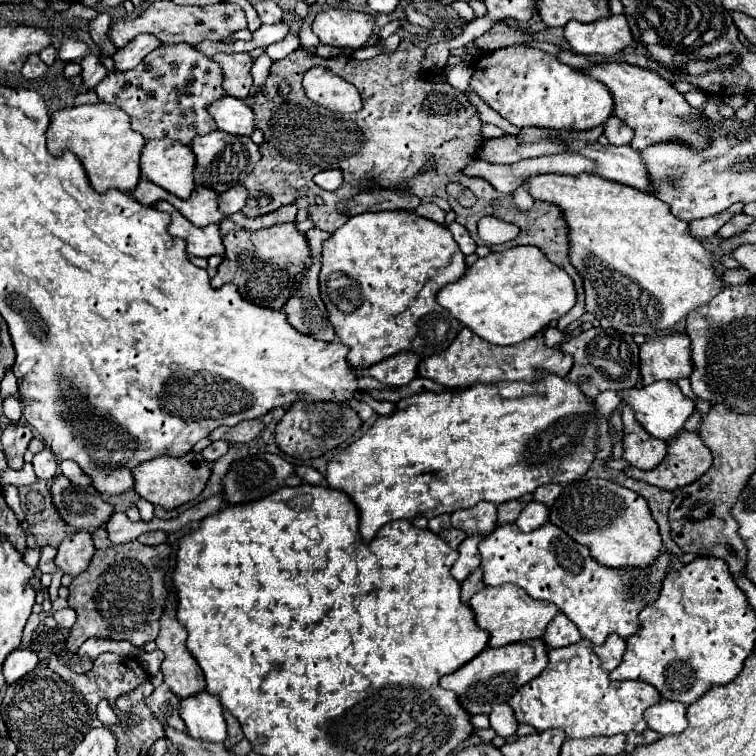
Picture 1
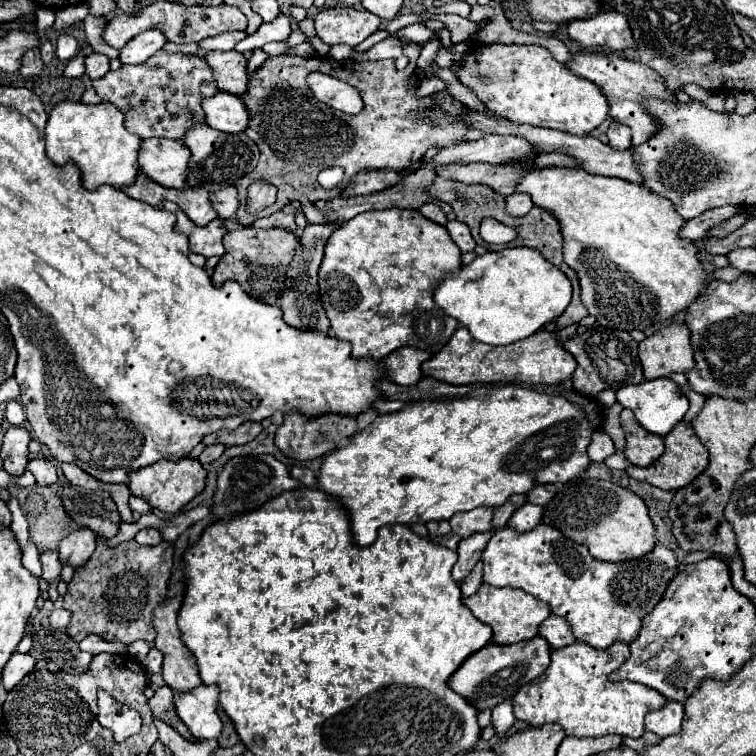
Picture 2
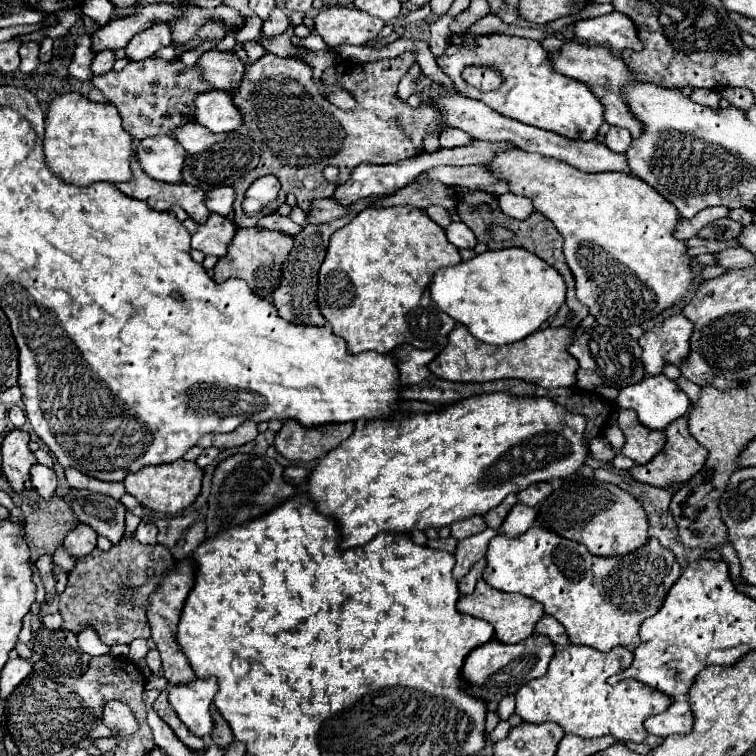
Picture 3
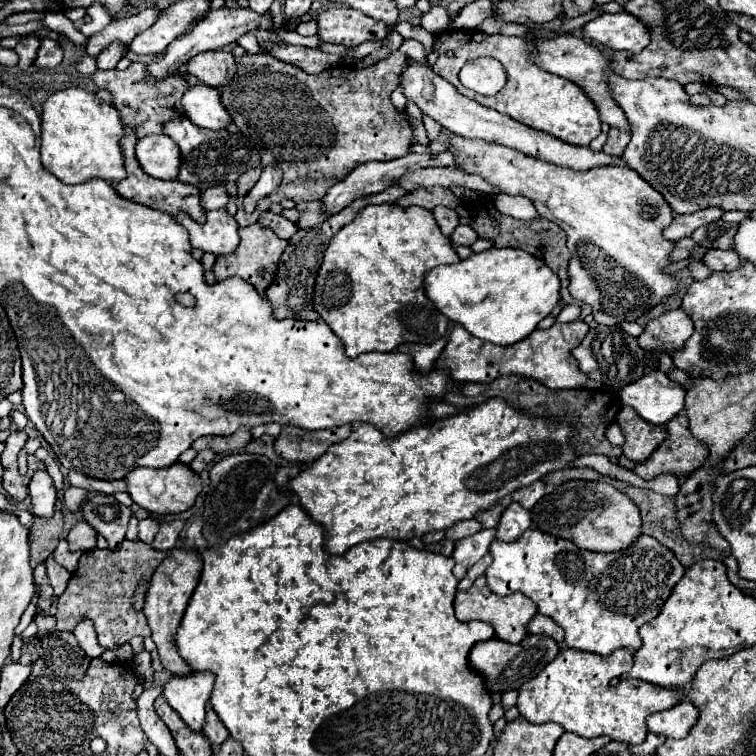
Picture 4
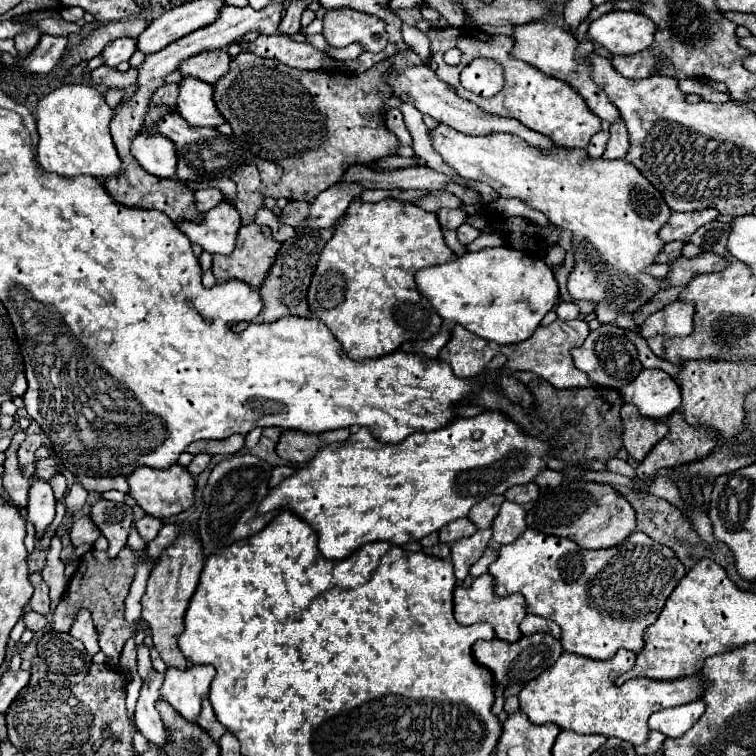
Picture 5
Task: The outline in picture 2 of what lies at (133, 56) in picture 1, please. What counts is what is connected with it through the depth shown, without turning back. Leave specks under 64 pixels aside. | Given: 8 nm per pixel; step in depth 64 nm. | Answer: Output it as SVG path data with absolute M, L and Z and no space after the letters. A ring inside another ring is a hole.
M148 30L144 34L138 34L120 50L120 62L122 64L146 62L164 44L166 44L166 36L162 36L160 30Z

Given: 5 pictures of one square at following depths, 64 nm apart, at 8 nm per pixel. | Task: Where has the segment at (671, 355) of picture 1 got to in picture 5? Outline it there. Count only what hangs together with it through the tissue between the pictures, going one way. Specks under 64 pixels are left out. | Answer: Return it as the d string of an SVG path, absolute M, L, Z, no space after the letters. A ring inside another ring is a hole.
M676 300L656 314L648 316L640 328L642 338L650 338L656 334L662 336L688 336L694 330L694 304Z

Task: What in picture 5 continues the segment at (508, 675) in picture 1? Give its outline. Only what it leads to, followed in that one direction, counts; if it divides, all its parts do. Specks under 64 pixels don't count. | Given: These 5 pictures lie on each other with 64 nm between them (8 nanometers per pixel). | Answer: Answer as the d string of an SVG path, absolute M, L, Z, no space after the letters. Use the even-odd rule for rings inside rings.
M532 634L532 636L522 636L518 642L502 642L498 638L492 638L488 642L474 642L474 656L476 660L490 668L494 674L496 684L500 686L510 686L510 684L522 684L528 682L536 676L540 676L544 670L548 670L564 652L560 640L552 638L550 634Z

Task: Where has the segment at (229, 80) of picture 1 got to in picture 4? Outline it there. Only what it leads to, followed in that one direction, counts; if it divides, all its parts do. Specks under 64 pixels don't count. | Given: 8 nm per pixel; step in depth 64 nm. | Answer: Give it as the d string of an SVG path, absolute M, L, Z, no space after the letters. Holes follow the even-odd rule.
M226 48L220 52L202 52L188 60L186 74L198 78L208 86L218 88L232 80L232 76L236 74L236 60Z

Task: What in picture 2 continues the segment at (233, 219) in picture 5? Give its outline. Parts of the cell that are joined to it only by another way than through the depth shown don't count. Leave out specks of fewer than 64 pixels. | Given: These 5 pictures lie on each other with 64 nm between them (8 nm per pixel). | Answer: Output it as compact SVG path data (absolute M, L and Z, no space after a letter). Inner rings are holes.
M174 202L164 204L166 210L174 212L178 222L176 222L176 230L184 232L190 238L190 250L196 254L202 254L206 258L210 256L222 256L224 254L224 246L222 246L222 238L228 232L224 226L222 218L214 218L208 226L196 226Z

